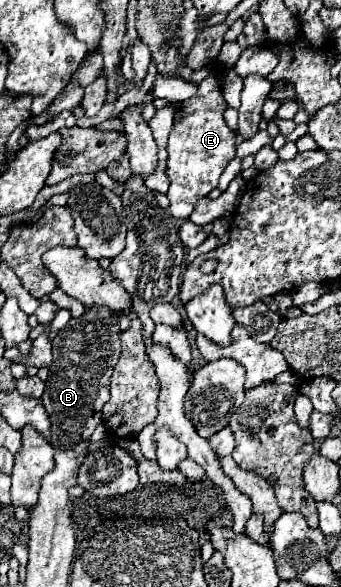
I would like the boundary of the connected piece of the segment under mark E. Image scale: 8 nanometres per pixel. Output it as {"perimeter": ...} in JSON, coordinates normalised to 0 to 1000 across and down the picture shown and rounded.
{"perimeter":[[[616,104],[610,114],[616,128],[581,145],[575,162],[534,175],[534,182],[545,182],[545,193],[516,203],[493,237],[487,298],[499,305],[499,322],[487,332],[499,339],[499,363],[522,373],[557,370],[575,342],[604,336],[628,319],[639,319],[639,305],[657,284],[692,267],[698,233],[657,206],[657,189],[669,182],[651,162],[657,114],[645,114],[639,104]]]}

